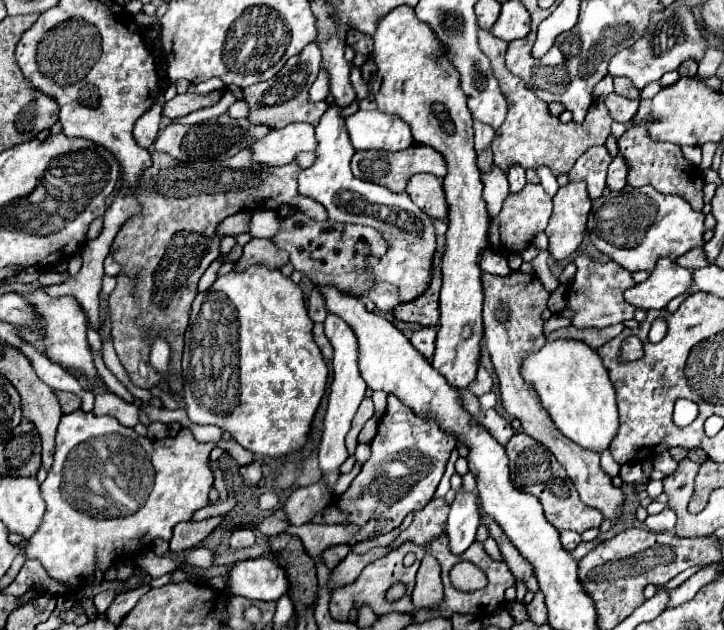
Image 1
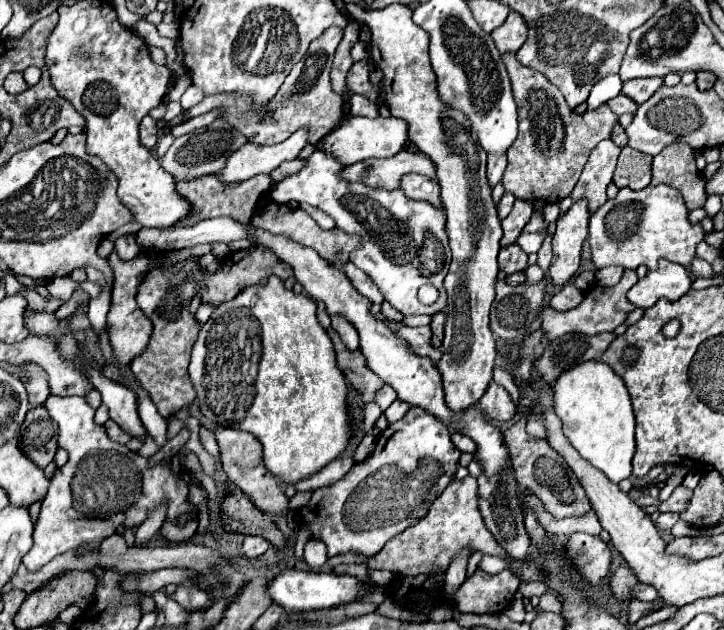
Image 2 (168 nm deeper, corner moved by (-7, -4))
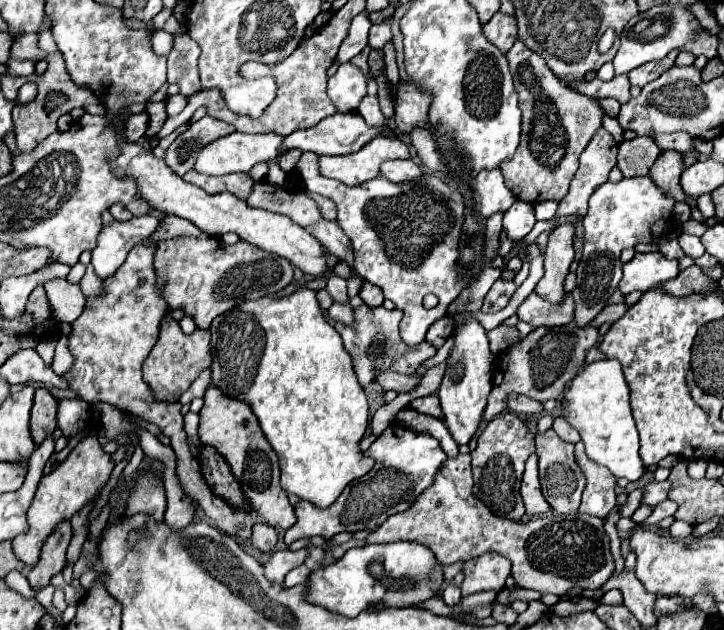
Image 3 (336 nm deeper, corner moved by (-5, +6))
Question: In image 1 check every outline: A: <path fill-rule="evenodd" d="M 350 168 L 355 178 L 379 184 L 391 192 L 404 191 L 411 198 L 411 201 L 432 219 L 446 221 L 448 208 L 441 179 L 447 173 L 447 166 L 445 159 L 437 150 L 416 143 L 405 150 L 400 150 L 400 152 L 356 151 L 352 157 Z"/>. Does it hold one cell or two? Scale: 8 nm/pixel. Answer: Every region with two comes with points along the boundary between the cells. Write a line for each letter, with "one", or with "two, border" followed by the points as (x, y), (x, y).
A: two, border (440, 179), (436, 175), (418, 172), (408, 180), (404, 191)

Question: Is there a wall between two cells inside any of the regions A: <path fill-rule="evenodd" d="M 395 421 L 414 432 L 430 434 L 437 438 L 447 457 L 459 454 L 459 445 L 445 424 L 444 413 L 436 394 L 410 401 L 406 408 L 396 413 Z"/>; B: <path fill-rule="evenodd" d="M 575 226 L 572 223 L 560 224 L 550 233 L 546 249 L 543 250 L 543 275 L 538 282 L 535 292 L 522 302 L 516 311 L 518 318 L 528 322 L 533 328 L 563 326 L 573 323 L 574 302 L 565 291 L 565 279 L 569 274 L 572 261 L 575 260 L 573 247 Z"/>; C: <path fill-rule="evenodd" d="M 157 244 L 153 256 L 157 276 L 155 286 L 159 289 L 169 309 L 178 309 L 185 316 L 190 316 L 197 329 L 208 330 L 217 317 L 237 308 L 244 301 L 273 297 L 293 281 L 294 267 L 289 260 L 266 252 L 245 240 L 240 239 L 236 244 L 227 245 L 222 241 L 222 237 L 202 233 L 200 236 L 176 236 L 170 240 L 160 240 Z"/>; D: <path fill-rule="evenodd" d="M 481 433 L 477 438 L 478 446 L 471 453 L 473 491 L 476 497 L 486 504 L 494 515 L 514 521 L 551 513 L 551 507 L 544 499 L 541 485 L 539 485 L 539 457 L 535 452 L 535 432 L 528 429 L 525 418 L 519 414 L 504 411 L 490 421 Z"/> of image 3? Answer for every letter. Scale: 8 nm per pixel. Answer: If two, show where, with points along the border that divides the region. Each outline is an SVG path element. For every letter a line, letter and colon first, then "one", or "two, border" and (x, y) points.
A: two, border (407, 407), (409, 406), (421, 413), (439, 417), (443, 421)
B: two, border (535, 292), (555, 304), (559, 303), (567, 294)
C: one
D: two, border (534, 450), (525, 460), (520, 480), (520, 497), (524, 504), (524, 514), (526, 517)

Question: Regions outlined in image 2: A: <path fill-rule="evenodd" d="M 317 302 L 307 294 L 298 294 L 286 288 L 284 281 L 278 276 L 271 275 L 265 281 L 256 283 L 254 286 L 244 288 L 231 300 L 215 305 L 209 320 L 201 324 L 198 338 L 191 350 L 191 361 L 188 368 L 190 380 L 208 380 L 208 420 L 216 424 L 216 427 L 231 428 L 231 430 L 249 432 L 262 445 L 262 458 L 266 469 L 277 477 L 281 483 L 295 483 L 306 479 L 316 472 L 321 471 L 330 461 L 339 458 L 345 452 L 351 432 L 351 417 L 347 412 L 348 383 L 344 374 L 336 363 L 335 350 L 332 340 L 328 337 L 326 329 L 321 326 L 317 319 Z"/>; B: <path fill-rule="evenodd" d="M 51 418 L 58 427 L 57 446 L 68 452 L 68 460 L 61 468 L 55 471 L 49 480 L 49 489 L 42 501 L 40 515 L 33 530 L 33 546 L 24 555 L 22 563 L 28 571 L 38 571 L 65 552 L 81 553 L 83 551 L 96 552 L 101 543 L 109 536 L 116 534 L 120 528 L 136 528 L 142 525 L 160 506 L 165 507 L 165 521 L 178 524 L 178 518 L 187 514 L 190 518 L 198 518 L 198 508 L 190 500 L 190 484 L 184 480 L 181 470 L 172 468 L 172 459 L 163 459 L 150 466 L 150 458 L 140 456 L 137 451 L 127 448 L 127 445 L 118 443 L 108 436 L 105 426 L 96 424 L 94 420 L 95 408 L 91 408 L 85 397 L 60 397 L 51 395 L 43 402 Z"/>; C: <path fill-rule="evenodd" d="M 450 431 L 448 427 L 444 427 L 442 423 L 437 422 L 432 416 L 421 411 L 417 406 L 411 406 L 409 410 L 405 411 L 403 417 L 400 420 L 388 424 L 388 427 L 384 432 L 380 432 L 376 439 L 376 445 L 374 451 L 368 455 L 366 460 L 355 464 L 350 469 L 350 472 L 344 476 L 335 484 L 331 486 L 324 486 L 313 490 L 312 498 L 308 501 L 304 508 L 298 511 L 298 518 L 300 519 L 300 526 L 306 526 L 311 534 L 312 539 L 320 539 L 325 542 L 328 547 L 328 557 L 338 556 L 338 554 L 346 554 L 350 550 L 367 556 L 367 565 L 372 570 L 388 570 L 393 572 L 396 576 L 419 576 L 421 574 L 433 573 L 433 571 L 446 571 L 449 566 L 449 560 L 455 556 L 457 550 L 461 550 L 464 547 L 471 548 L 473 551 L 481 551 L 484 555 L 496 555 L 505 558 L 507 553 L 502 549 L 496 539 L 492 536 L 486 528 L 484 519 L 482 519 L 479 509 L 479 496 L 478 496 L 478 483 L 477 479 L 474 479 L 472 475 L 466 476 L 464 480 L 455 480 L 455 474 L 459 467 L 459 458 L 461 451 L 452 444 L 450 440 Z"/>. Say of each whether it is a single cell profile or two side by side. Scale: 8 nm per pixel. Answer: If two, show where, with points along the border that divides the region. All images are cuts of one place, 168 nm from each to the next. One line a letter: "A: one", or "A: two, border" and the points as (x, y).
A: one
B: one
C: two, border (454, 480), (433, 500), (421, 518), (390, 539), (374, 555), (368, 558)

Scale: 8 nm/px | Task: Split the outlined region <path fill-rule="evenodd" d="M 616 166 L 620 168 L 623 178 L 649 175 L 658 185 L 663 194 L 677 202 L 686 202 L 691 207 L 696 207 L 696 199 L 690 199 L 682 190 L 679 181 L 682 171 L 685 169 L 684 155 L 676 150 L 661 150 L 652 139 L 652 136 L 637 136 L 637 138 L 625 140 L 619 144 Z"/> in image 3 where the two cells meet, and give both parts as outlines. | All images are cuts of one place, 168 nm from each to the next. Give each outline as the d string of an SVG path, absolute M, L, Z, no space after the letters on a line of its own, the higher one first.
M637 136L619 144L616 166L620 168L623 178L646 176L661 149L654 143L652 136Z
M661 150L648 175L668 198L677 202L686 202L689 206L696 207L696 199L687 197L679 184L684 169L684 155L682 152Z

